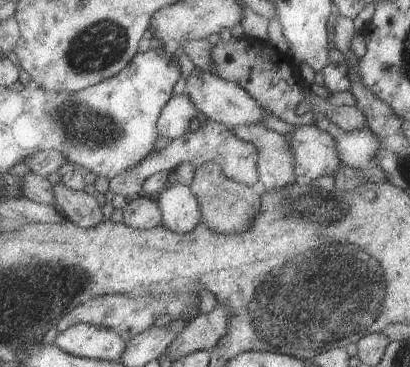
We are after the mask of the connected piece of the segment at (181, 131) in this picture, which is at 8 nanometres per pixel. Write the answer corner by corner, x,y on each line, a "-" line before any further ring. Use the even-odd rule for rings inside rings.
187,92
175,96
165,107
159,120
161,135
173,140
187,135
193,125
193,119
197,119
198,112
197,105

